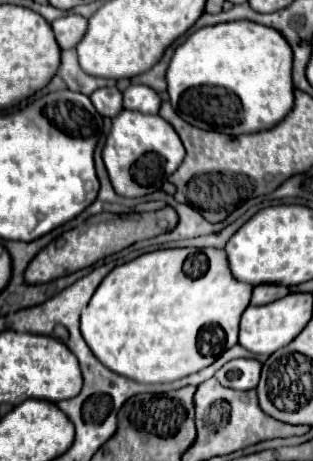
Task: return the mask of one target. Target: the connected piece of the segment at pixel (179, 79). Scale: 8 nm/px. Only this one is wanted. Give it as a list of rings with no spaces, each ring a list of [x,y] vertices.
[[[231,21],[213,27],[197,29],[181,43],[167,67],[167,93],[175,113],[199,127],[209,131],[221,131],[225,135],[257,133],[277,125],[293,107],[293,81],[291,81],[293,51],[271,27],[253,21]]]

